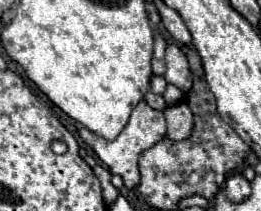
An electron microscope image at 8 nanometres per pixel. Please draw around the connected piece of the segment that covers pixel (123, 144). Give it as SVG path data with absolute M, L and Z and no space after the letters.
M141 101L141 103L133 109L127 127L119 133L119 137L117 137L115 141L107 141L107 139L95 135L93 131L89 131L89 129L85 129L85 127L79 129L77 133L79 133L79 137L95 151L95 155L109 167L109 171L111 171L113 175L121 175L121 179L125 181L127 189L133 189L133 187L137 187L139 177L141 177L141 175L139 175L139 167L137 167L137 159L139 159L139 155L141 155L145 149L153 147L157 141L161 141L161 139L165 137L165 117L163 117L163 111L155 111L155 109L151 109L145 101Z

